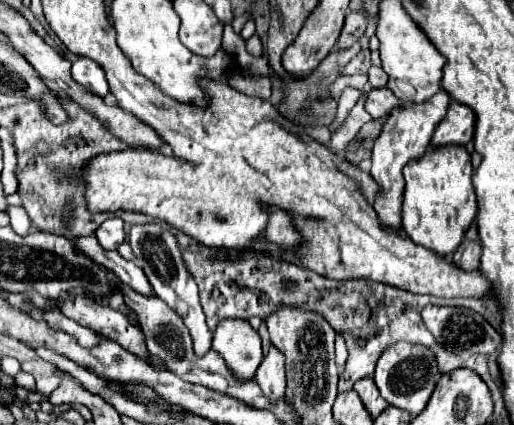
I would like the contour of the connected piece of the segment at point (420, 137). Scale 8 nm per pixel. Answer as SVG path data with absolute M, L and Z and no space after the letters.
M442 91L442 93L438 93L438 97L432 97L430 101L426 101L426 105L408 105L408 107L404 105L402 109L394 109L394 113L386 119L386 123L382 127L382 133L374 141L370 175L374 177L374 181L380 187L380 191L374 199L374 211L378 213L378 219L380 219L382 225L386 225L390 229L402 229L402 217L400 217L402 197L404 197L402 169L410 161L424 155L436 125L446 115L448 103L450 103L450 95L446 91Z

